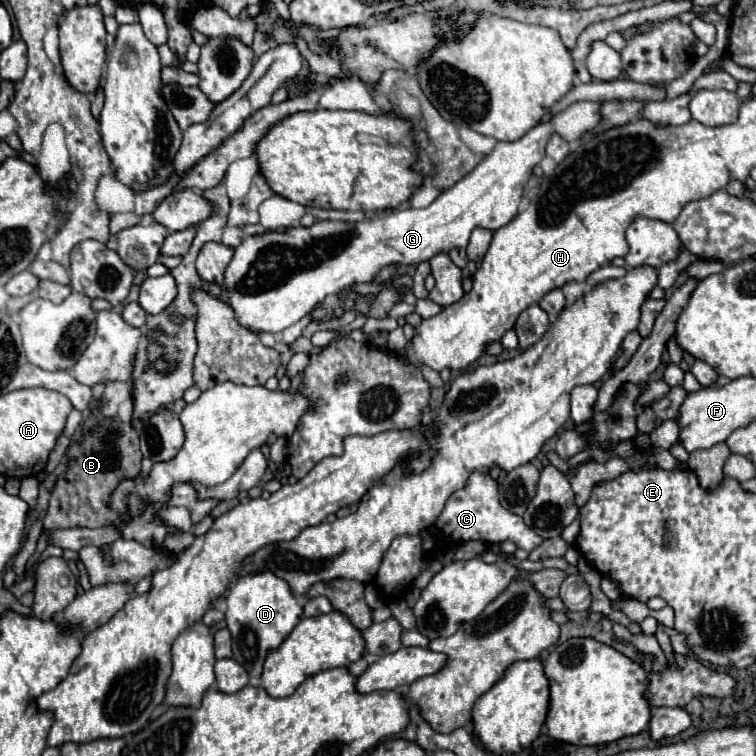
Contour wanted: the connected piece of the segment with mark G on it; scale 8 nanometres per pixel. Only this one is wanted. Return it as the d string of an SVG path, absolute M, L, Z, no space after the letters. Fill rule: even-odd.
M577 101L565 111L553 115L549 121L535 125L525 137L517 141L499 141L497 147L455 187L443 191L429 207L413 209L401 207L395 211L385 211L373 217L363 217L361 221L315 221L311 227L289 227L285 231L269 231L261 235L251 235L235 247L235 255L225 271L225 291L227 301L235 311L237 321L253 331L281 333L289 325L297 323L301 317L309 315L311 309L331 293L339 293L355 283L371 283L381 269L389 265L419 265L429 261L437 253L447 253L451 247L467 247L469 235L475 227L499 229L507 225L519 211L523 187L531 177L531 171L545 157L545 145L551 135L561 135L565 141L581 141L591 133L601 121L603 101Z

